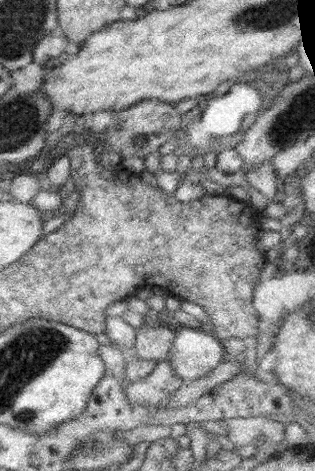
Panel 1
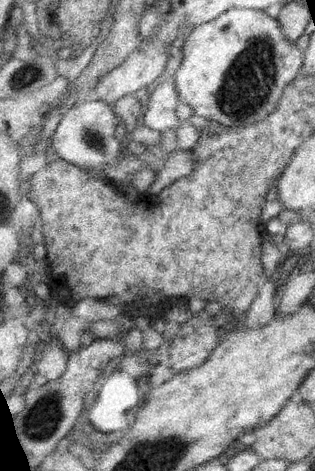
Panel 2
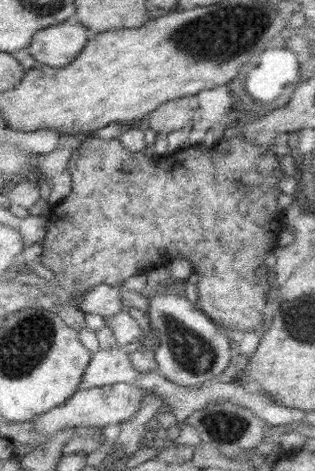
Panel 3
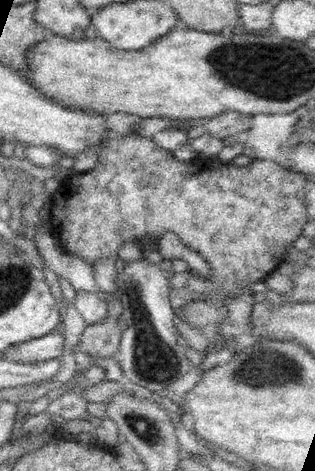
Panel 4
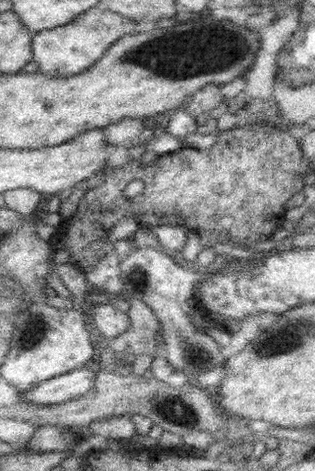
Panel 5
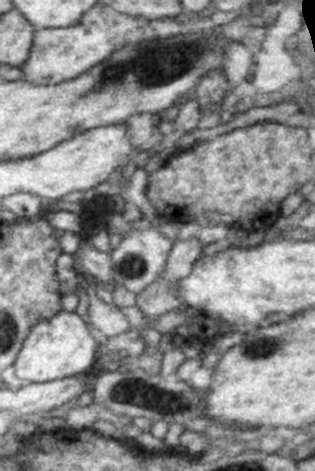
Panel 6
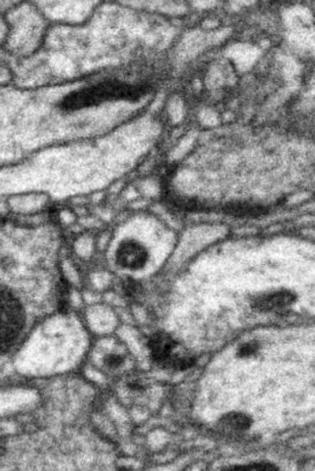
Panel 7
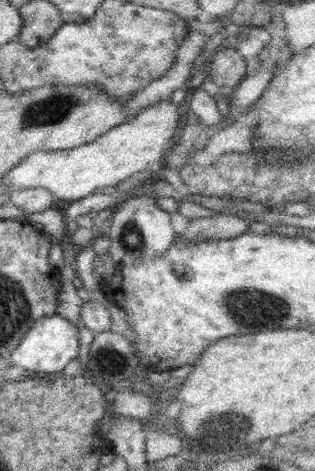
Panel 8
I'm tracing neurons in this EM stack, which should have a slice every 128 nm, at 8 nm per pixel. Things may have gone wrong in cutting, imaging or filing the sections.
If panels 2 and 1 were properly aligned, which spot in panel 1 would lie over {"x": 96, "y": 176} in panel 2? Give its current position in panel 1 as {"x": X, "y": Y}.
{"x": 197, "y": 312}

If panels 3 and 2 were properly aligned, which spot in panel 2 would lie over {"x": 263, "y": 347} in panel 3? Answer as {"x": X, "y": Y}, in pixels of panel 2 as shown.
{"x": 22, "y": 164}

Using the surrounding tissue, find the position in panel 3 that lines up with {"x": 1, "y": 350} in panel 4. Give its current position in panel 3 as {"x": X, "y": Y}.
{"x": 49, "y": 396}

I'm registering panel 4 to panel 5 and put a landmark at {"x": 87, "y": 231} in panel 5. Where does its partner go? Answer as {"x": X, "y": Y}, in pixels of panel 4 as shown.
{"x": 92, "y": 209}

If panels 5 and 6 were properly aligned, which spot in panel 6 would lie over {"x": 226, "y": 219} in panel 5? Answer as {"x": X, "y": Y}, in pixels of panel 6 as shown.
{"x": 225, "y": 217}

